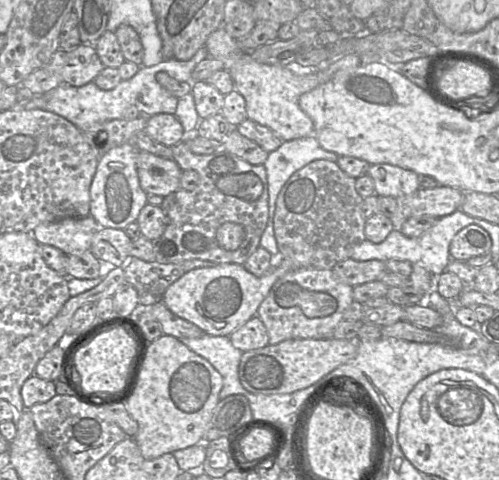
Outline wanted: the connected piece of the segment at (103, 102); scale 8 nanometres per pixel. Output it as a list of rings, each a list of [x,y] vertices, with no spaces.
[[[203,46],[191,59],[186,61],[180,61],[173,57],[151,67],[140,66],[139,71],[131,79],[122,80],[114,89],[109,91],[101,90],[94,81],[81,87],[61,84],[43,94],[46,99],[45,110],[62,116],[81,132],[88,130],[94,124],[123,119],[123,114],[131,106],[136,106],[141,115],[148,117],[160,113],[175,115],[179,99],[157,82],[156,75],[159,72],[166,72],[179,82],[192,82],[192,72],[195,66],[207,56],[207,49]]]

